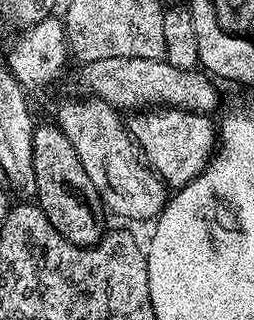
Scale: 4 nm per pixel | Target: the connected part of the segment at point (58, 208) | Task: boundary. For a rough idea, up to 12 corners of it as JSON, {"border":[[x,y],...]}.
{"border":[[58,124],[34,126],[37,204],[96,245],[105,206]]}

